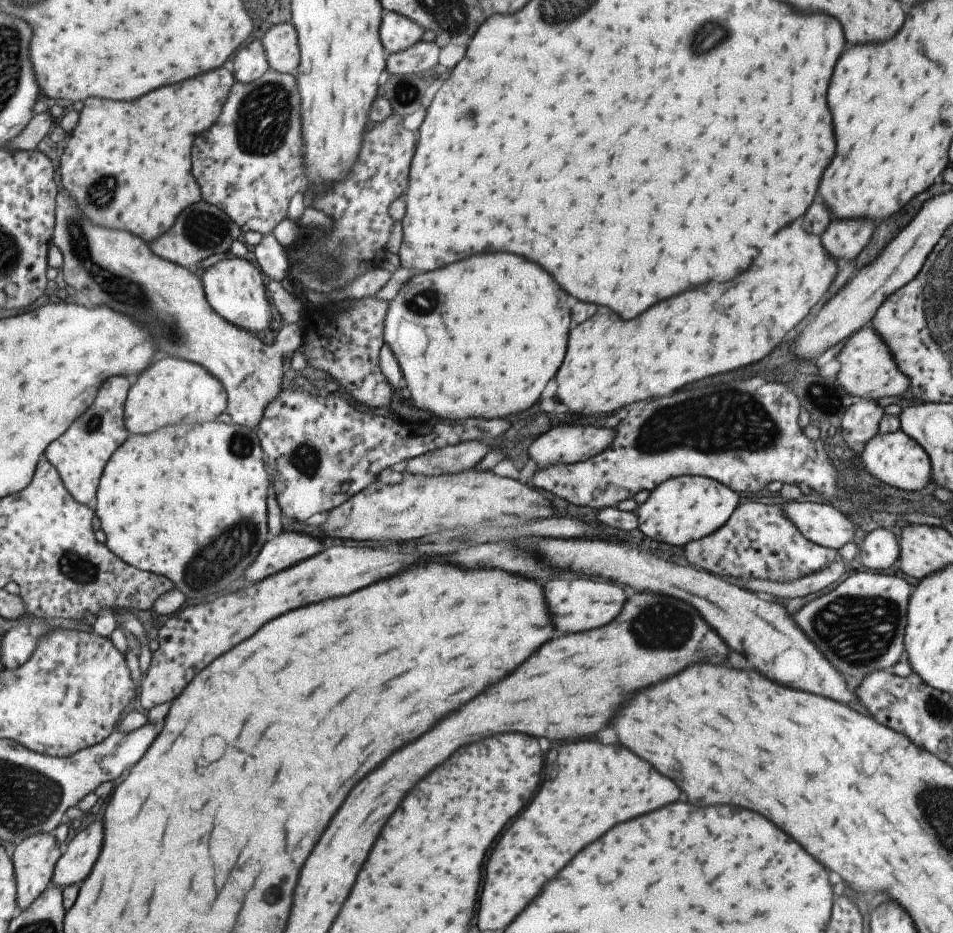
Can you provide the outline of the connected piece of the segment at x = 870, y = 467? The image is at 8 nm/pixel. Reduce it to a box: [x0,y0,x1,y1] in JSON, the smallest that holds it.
[859,430,933,490]

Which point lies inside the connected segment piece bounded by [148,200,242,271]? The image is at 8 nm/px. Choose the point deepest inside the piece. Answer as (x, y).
(201, 229)

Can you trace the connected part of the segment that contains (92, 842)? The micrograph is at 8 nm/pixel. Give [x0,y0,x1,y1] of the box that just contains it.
[49,819,103,888]

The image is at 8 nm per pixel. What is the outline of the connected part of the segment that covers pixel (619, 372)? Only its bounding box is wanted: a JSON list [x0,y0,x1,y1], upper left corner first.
[553,220,835,416]

